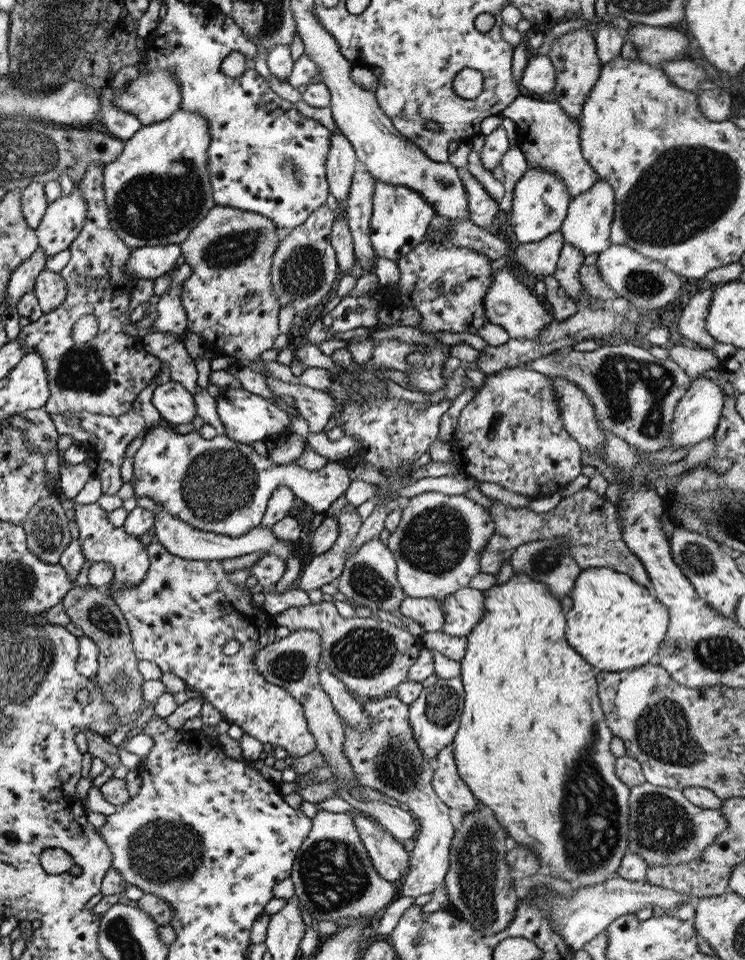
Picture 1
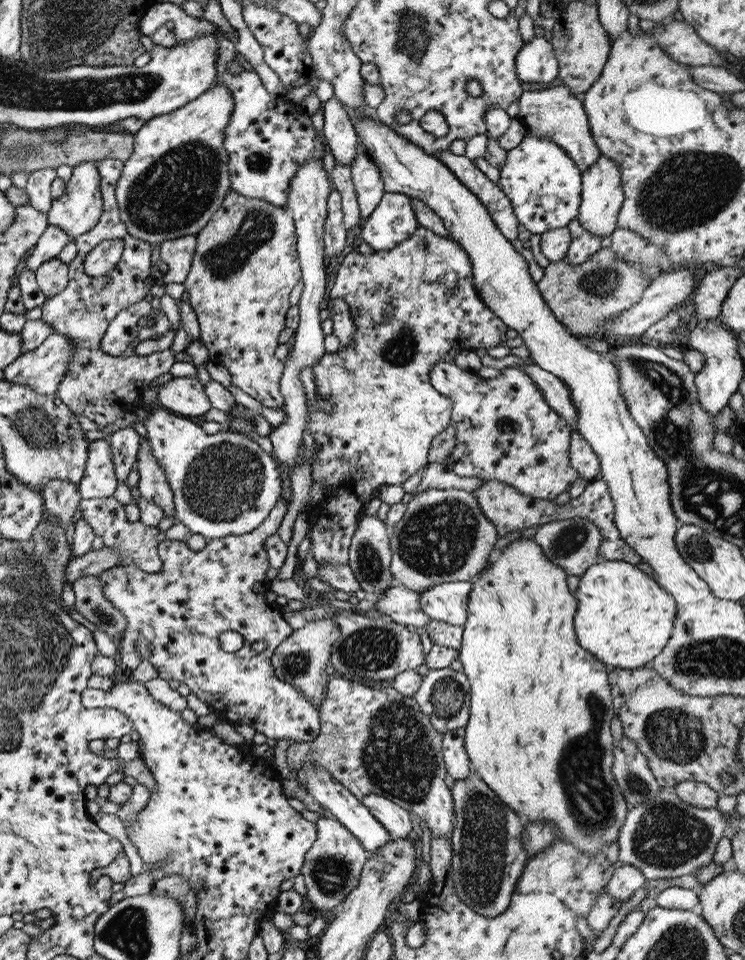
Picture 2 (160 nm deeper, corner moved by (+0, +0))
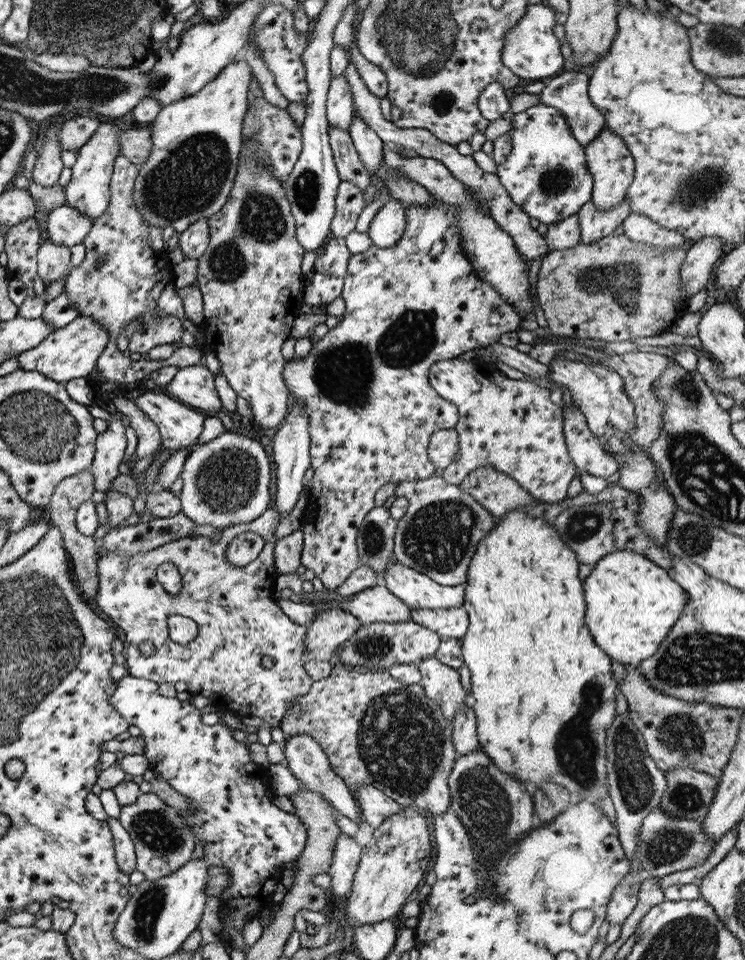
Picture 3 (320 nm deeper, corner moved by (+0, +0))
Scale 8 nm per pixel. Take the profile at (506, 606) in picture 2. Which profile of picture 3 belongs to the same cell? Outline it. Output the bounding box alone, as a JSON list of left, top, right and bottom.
[461,508,615,805]

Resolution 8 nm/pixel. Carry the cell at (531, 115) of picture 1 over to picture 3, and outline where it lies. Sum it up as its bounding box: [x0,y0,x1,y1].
[539,68,605,148]

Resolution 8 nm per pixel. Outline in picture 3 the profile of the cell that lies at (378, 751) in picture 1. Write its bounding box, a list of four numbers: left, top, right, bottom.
[280,662,456,817]

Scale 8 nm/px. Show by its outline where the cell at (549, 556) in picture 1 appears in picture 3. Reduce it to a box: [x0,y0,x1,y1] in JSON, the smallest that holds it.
[553,503,614,566]

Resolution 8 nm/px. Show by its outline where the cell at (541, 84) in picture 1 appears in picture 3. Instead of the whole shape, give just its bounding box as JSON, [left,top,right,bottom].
[500,1,565,80]

